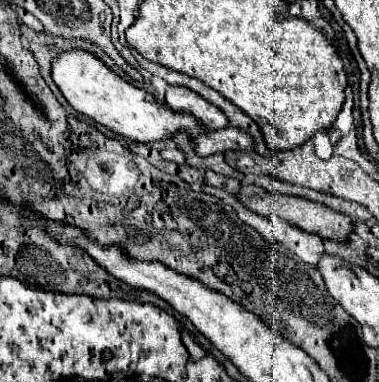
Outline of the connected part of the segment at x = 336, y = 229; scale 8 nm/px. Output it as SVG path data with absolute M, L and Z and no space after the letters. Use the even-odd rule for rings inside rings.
M241 185L241 191L239 191L239 201L249 207L251 211L259 213L259 215L267 215L267 217L273 217L273 219L285 219L289 221L291 225L297 225L301 227L303 231L309 231L309 233L317 233L321 235L323 239L333 239L333 241L347 241L349 235L353 233L353 221L339 213L339 211L333 211L329 209L327 205L323 203L317 203L317 201L311 201L311 199L305 199L305 197L295 197L295 195L277 195L277 193L271 193L259 185Z

